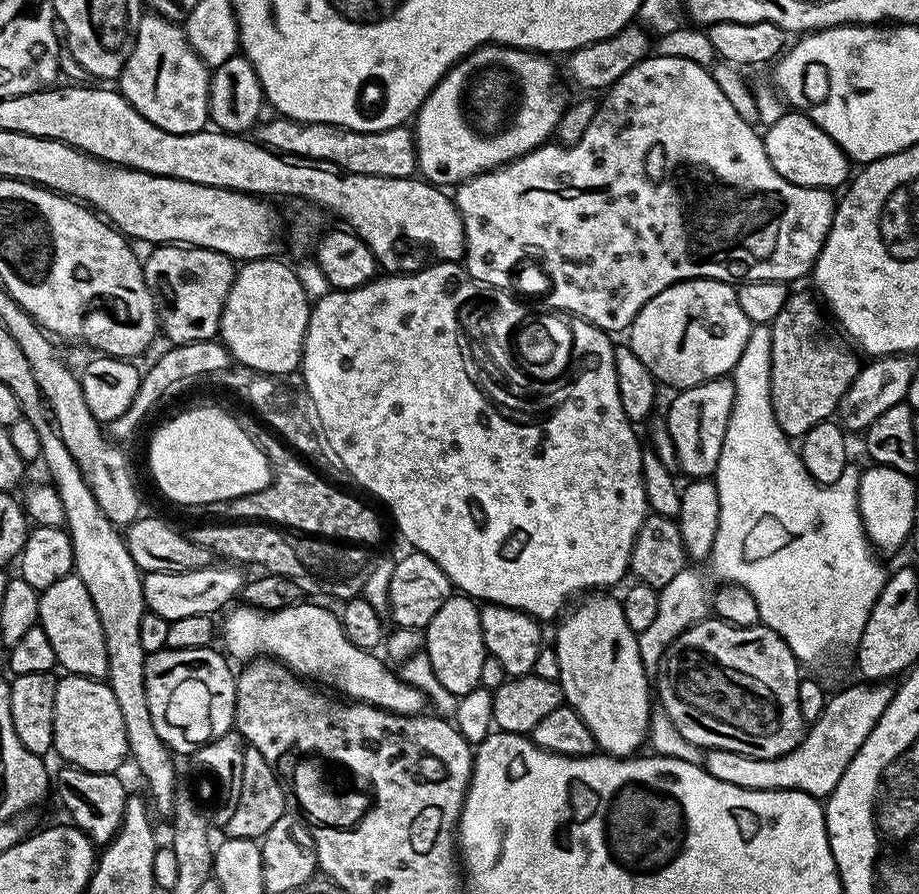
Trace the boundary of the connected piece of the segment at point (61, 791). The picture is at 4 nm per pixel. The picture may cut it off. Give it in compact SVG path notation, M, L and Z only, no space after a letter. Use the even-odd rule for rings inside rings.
M60 766L54 772L54 792L60 795L64 808L69 812L71 823L83 830L92 843L103 846L116 836L120 828L124 807L129 793L124 792L124 784L119 775L111 772L91 772L71 766Z

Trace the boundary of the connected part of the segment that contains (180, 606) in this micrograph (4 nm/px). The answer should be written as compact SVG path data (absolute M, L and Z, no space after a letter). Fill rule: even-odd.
M209 566L189 572L149 572L144 576L144 607L168 621L190 618L190 614L212 616L219 608L227 609L240 595L246 576L236 566Z

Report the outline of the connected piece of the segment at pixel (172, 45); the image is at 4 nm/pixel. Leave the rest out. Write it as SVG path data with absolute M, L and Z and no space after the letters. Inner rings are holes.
M141 15L134 50L118 77L118 91L158 130L190 134L205 131L209 123L210 69L194 54L183 27L165 16Z

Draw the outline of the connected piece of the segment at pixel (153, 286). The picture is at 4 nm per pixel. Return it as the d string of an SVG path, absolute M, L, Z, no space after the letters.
M165 244L151 249L143 261L144 281L156 303L159 327L169 336L172 344L189 344L213 339L219 333L220 319L232 280L236 277L234 262L228 256L205 248L189 248L178 244Z

